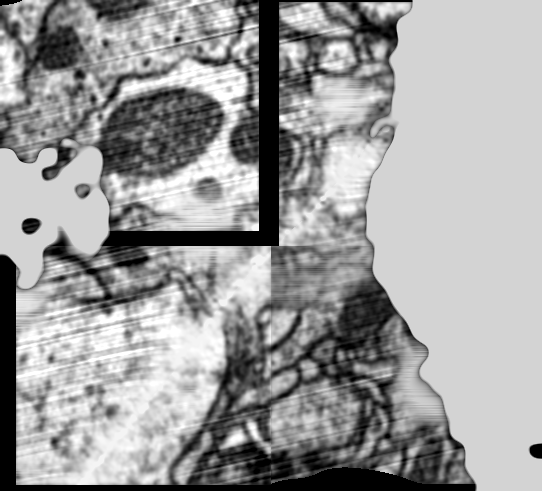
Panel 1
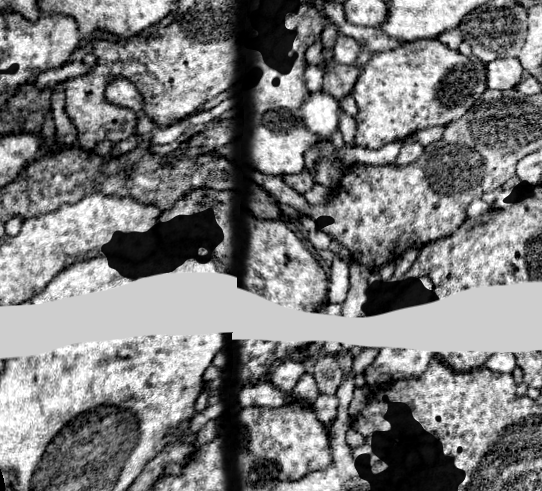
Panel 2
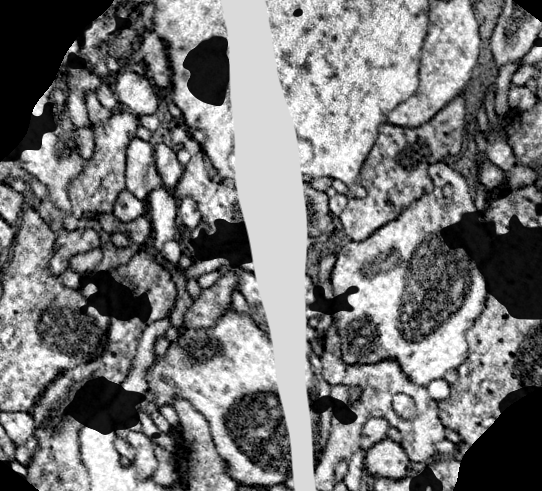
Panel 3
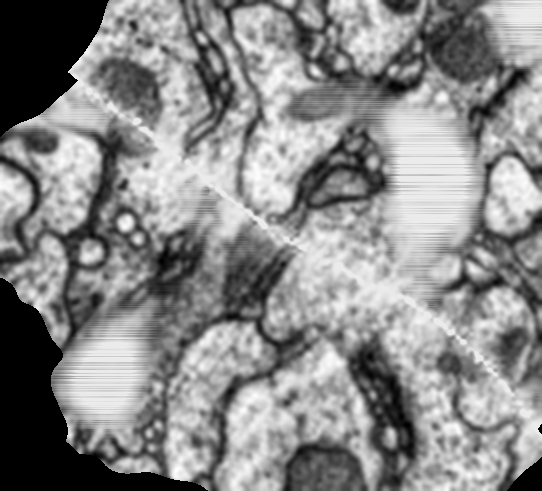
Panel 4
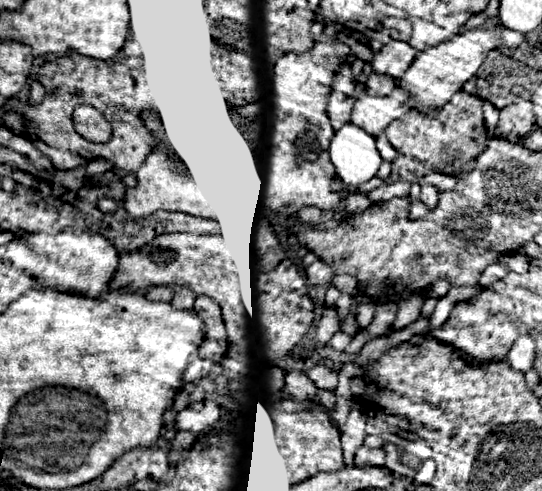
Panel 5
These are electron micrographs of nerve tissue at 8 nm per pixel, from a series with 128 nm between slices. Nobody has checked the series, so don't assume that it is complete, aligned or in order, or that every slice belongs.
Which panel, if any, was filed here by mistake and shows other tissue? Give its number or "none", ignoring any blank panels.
none

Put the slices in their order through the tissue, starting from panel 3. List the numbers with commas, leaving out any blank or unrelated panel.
3, 1, 5, 2, 4

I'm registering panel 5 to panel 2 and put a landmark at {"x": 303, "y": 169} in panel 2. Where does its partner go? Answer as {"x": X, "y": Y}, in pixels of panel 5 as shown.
{"x": 333, "y": 203}

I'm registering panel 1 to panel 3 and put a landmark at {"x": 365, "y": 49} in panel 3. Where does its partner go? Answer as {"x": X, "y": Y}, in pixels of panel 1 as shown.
{"x": 71, "y": 359}

